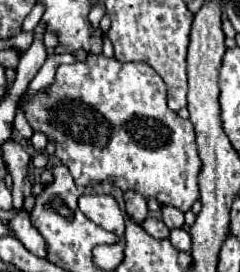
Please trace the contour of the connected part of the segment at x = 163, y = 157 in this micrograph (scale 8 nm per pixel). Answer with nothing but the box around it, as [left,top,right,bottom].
[18,53,202,213]

